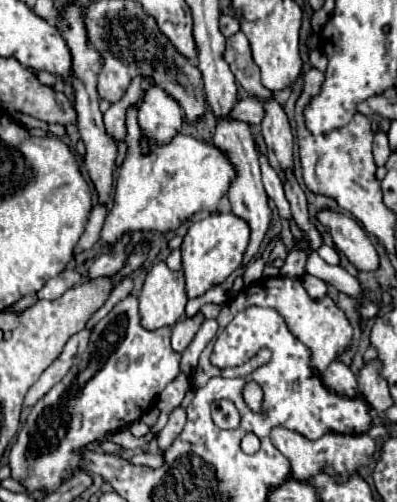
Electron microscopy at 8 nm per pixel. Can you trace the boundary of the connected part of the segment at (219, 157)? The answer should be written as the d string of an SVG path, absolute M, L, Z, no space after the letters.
M135 104L127 108L125 126L127 134L123 142L127 146L127 154L119 168L113 210L107 214L101 230L103 246L113 244L113 240L125 232L167 232L179 228L187 218L201 210L215 212L219 198L227 194L233 180L233 166L219 148L185 134L177 134L169 144L149 148L149 152L143 154L143 132L137 124Z

